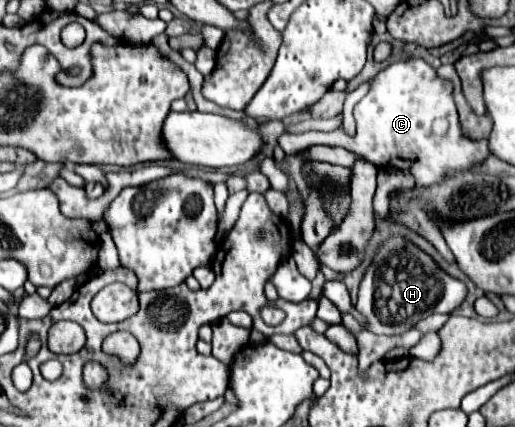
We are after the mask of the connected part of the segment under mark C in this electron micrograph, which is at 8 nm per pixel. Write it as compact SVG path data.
M422 58L400 60L380 70L370 92L356 104L354 118L358 132L353 137L347 136L341 129L332 132L284 132L278 142L286 156L300 156L314 144L352 148L378 168L388 164L402 172L410 172L416 186L442 184L450 178L450 174L470 172L474 166L482 166L490 156L488 138L474 140L462 130L454 104L452 82L440 78Z

